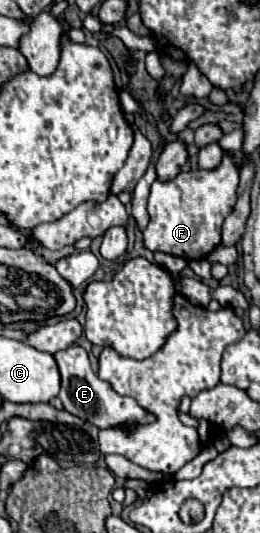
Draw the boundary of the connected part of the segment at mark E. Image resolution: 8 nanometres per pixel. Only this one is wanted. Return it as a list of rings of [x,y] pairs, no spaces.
[[[70,346],[66,350],[60,350],[54,354],[54,360],[58,364],[60,376],[62,376],[62,388],[60,388],[60,400],[64,404],[64,410],[94,424],[98,430],[106,428],[130,428],[136,424],[150,424],[154,422],[154,414],[142,408],[136,398],[132,396],[122,396],[118,394],[108,382],[100,380],[92,368],[90,360],[84,348],[80,346]]]

